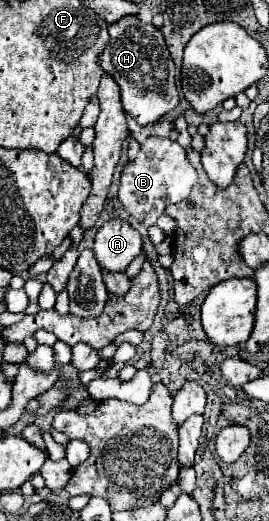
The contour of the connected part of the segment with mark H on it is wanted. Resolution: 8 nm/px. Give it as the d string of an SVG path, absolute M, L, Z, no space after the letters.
M123 17L121 21L113 23L109 29L109 43L107 49L101 53L99 63L105 73L109 73L117 85L121 87L121 101L125 111L139 123L139 125L151 125L157 123L163 115L173 111L179 105L179 91L175 85L175 63L171 55L167 53L167 45L163 41L163 35L159 29L155 29L151 23L145 25L139 17Z

